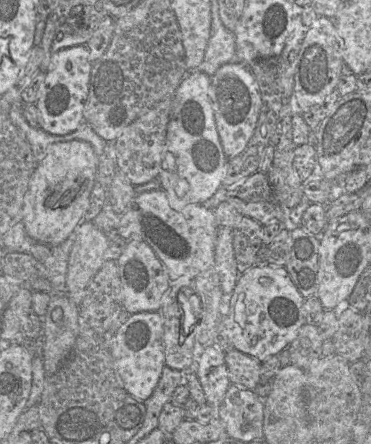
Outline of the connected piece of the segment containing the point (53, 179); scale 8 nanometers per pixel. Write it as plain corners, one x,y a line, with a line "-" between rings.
86,141
57,142
48,147
47,154
37,164
24,195
22,221
31,238
56,247
71,236
89,207
97,165
98,157

